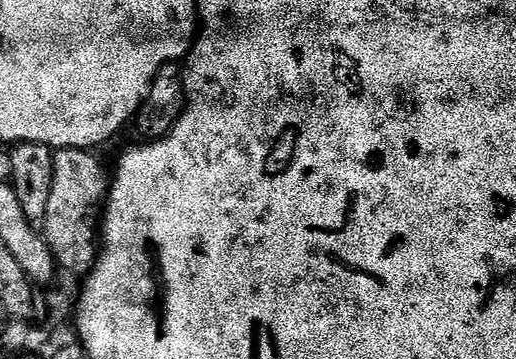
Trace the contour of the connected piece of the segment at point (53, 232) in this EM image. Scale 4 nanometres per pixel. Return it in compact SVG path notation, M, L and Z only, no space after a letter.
M81 148L55 150L53 160L53 189L49 192L49 208L41 233L55 257L56 267L71 274L86 275L95 265L101 249L101 215L109 193L109 170L103 167L98 153Z

